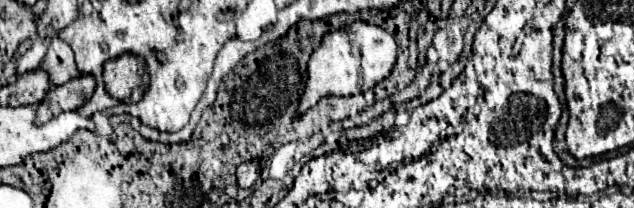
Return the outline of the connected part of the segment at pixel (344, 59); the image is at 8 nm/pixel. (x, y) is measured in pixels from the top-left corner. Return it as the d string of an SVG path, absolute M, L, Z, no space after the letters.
M356 20L340 30L328 32L308 60L308 82L300 100L300 112L308 110L308 100L320 100L324 96L352 96L374 88L386 78L396 62L396 42L380 26Z

